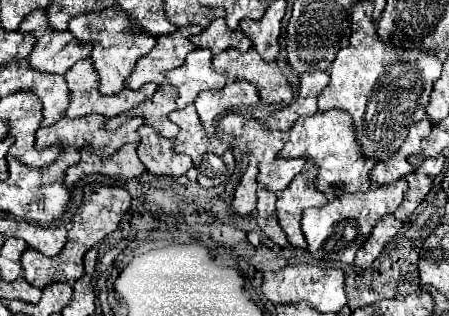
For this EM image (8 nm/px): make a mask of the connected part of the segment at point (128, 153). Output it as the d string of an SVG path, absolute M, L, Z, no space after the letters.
M86 144L82 148L80 168L82 168L82 172L88 172L88 174L90 172L100 172L104 176L110 176L110 178L126 182L130 178L138 178L146 170L146 166L138 158L136 150L138 150L138 144L126 144L124 148L120 148L112 156L98 158L92 152L92 148Z

